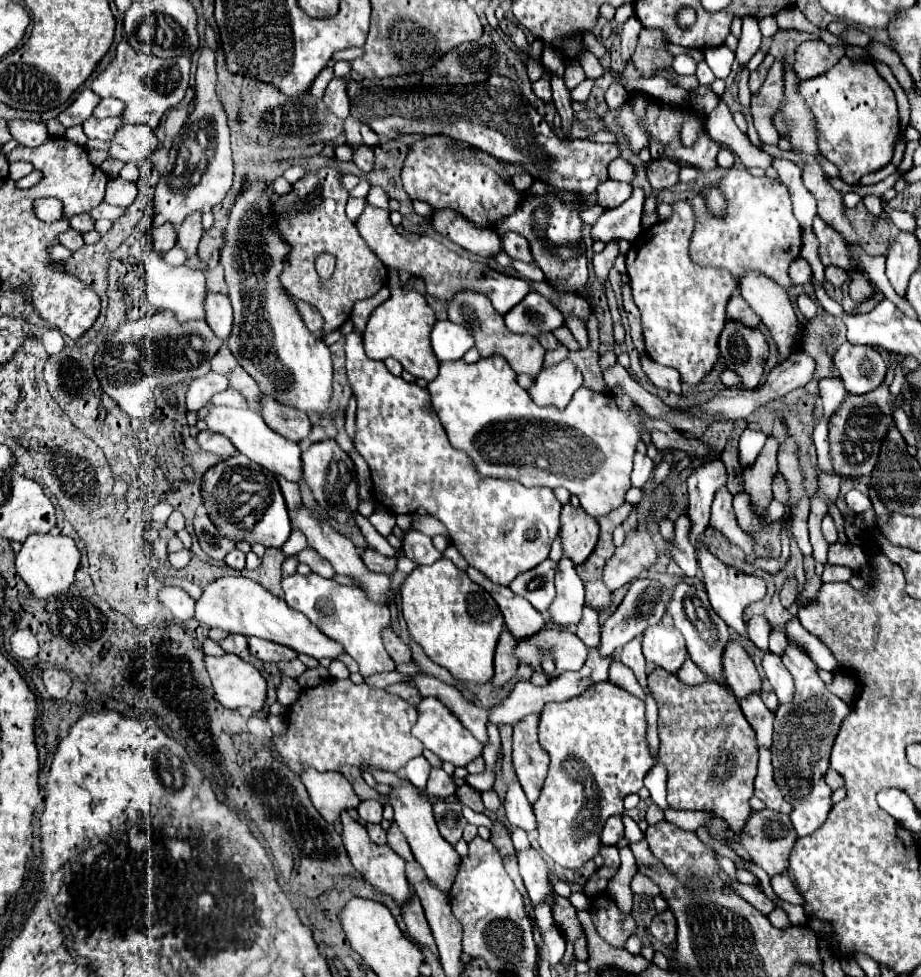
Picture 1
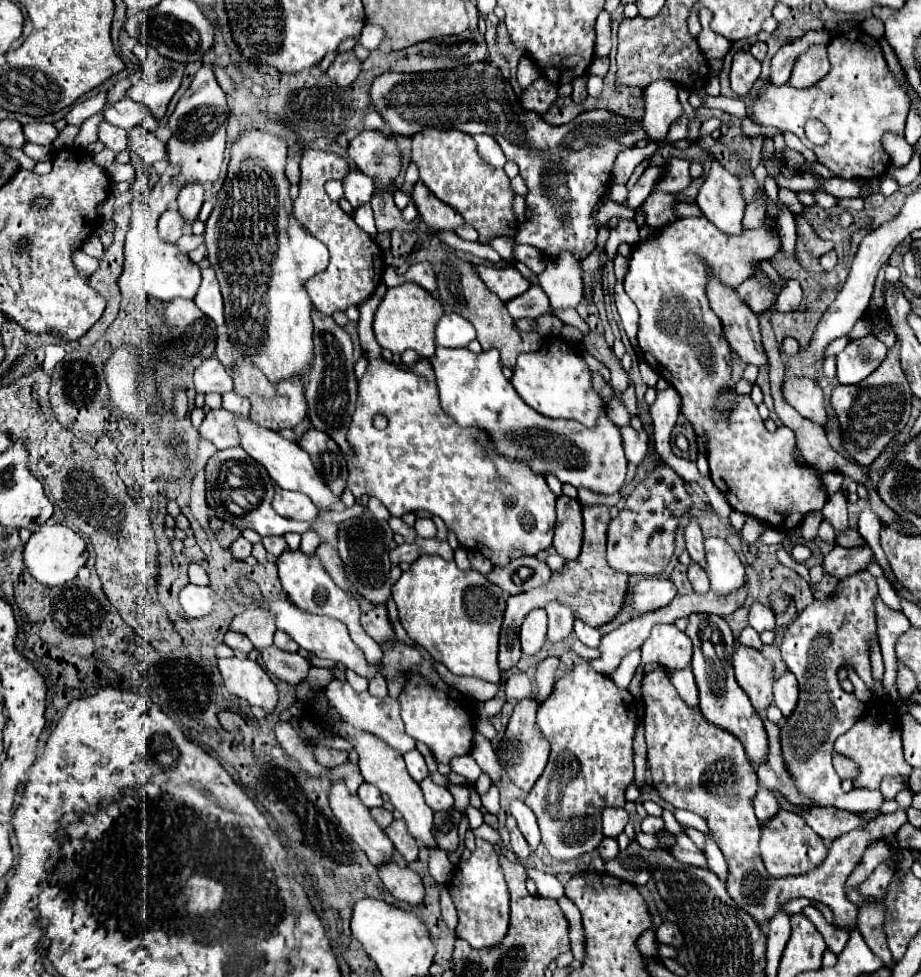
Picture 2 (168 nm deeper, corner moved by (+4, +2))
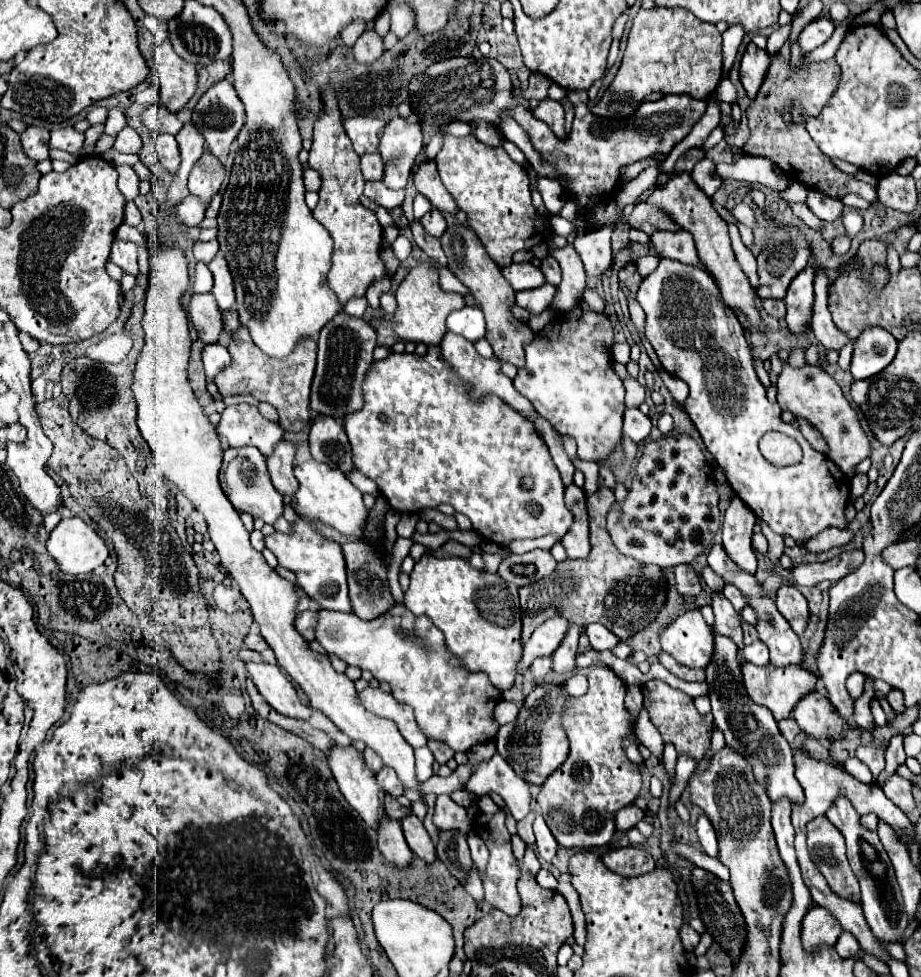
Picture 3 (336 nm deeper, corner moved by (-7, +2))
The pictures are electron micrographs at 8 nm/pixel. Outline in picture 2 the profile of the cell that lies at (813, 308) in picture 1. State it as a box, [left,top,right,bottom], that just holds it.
[775,279,803,313]

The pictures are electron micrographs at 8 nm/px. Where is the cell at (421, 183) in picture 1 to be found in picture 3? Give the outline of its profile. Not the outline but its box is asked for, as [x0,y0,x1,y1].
[436,131,550,267]

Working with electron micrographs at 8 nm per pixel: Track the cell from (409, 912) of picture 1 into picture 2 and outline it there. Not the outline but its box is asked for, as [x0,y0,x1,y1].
[377,853,425,905]

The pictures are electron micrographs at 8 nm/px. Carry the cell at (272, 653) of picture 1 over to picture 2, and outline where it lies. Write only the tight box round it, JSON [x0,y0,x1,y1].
[275,631,299,653]

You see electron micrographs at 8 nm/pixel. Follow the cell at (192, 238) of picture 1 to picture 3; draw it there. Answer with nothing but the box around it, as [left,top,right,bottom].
[188,153,224,203]

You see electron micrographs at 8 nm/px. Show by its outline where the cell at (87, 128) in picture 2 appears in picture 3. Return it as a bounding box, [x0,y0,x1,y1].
[104,107,126,137]

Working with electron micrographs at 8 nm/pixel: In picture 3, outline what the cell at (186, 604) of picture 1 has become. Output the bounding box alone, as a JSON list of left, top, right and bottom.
[212,585,236,613]

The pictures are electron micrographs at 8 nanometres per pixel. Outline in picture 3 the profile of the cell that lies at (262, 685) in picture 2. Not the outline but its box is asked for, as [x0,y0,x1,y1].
[244,663,312,721]

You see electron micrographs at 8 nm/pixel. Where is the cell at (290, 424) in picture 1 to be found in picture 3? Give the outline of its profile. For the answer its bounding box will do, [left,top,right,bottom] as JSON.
[214,325,316,431]

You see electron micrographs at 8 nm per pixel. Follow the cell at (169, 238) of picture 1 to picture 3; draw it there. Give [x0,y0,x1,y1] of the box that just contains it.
[176,195,206,227]

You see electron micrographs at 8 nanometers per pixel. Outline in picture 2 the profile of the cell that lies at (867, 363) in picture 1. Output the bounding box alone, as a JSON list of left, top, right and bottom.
[837,335,887,385]

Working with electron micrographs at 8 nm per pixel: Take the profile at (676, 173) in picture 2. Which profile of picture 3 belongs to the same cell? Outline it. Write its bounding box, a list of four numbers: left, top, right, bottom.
[690,159,722,197]

